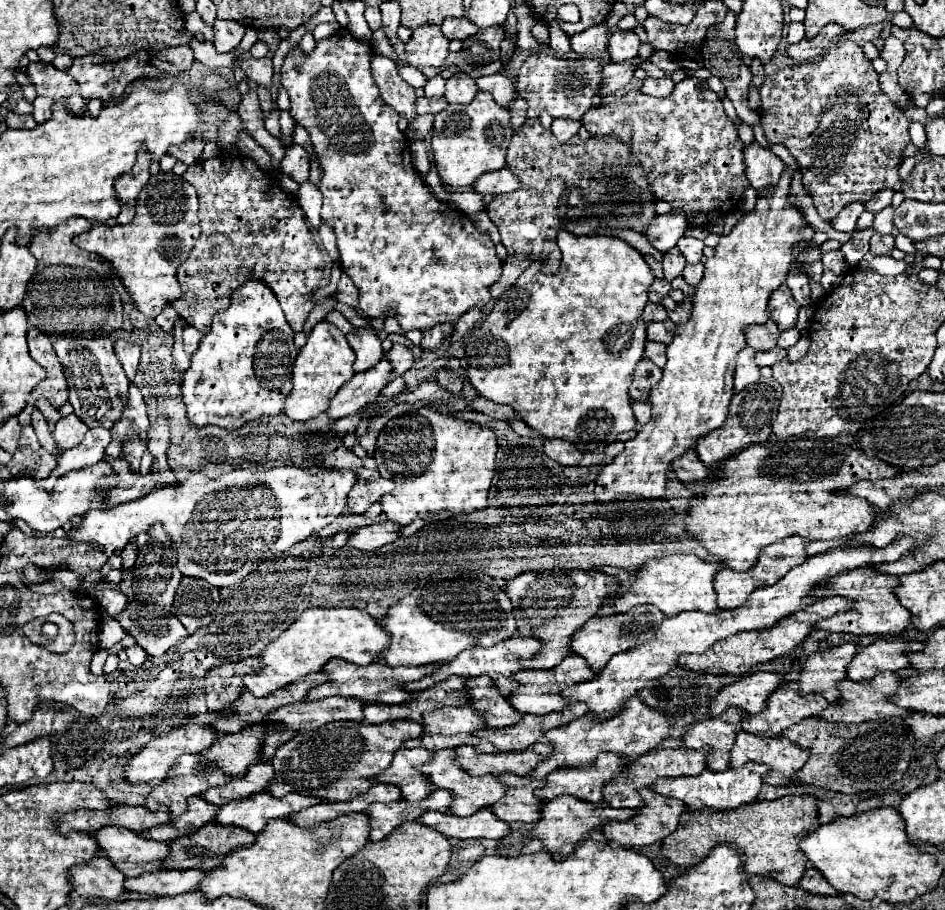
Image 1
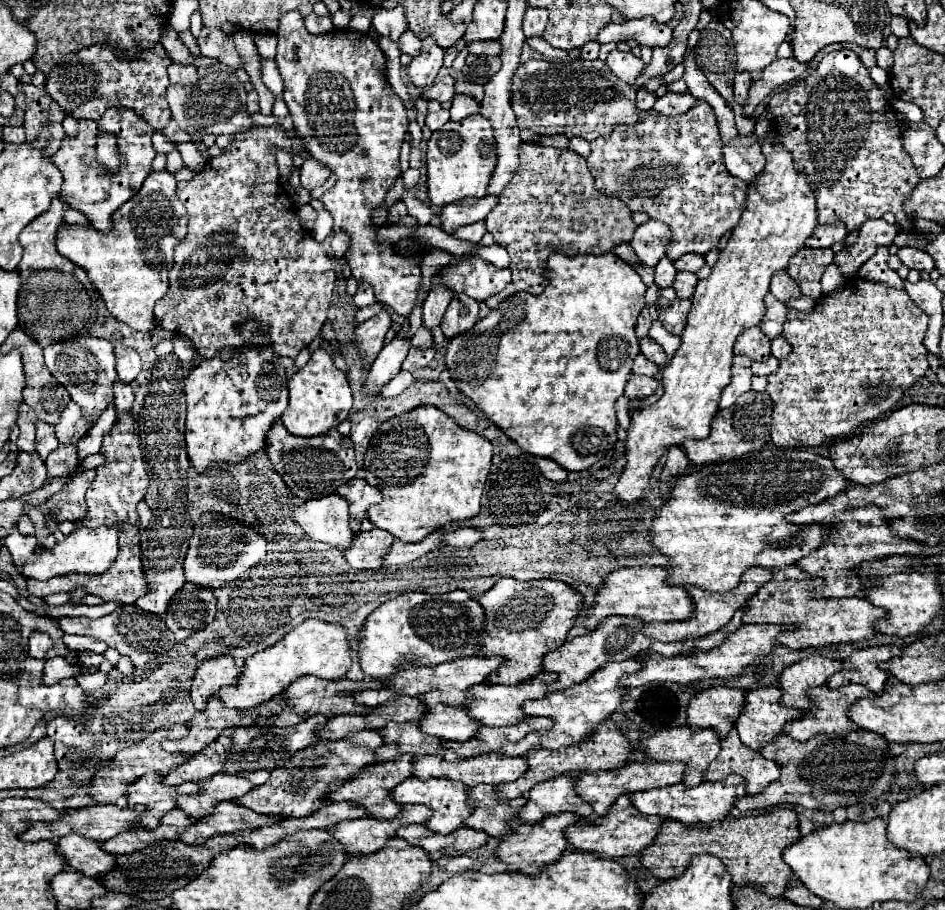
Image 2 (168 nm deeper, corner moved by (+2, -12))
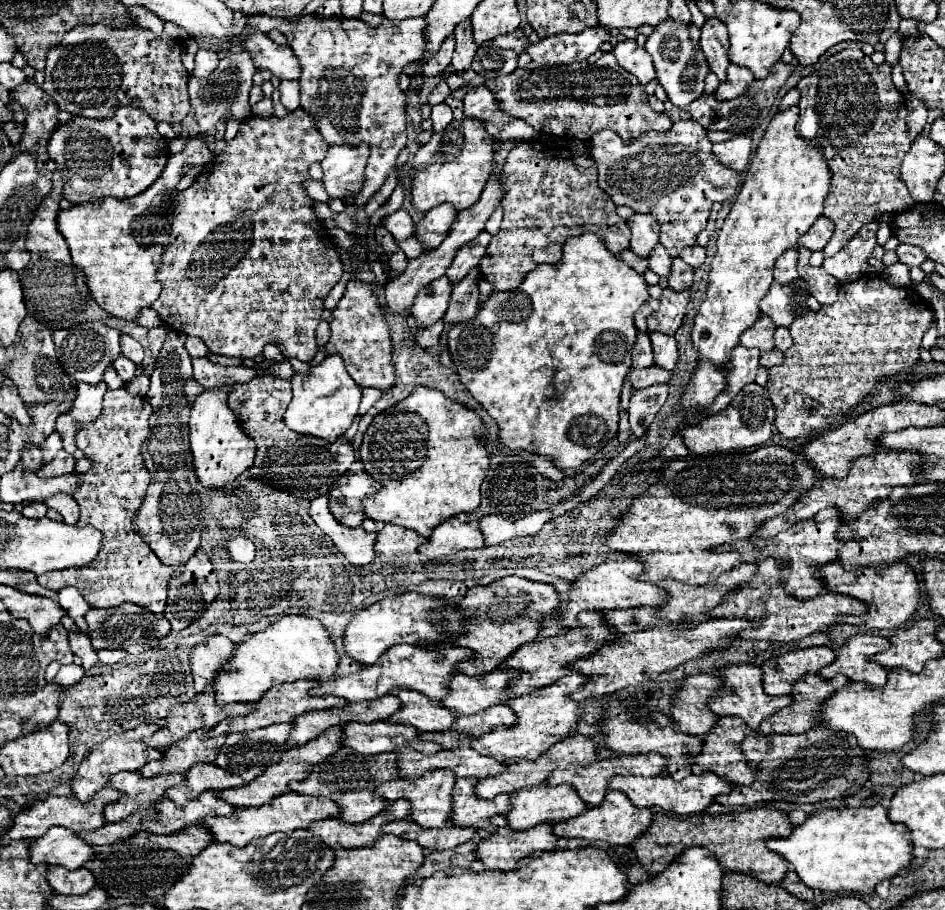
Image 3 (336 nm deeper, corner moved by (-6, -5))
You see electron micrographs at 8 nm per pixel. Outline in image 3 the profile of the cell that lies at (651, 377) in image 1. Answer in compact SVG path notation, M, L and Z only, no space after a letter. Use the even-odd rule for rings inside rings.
M651 366L651 368L643 368L643 370L631 370L629 374L631 384L639 390L639 388L647 388L653 384L663 384L671 380L671 372L659 368L659 366Z

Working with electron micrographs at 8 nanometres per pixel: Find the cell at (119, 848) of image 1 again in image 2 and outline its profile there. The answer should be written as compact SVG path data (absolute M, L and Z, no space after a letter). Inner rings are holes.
M69 833L61 837L57 843L57 853L65 859L65 863L87 877L99 877L113 869L115 855L109 855L101 849L101 845L93 839L85 839L77 833Z

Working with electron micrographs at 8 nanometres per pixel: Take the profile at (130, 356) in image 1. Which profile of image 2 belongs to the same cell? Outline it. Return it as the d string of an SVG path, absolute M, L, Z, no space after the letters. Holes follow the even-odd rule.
M115 347L115 359L117 359L117 375L123 383L131 383L139 371L141 361L133 347Z

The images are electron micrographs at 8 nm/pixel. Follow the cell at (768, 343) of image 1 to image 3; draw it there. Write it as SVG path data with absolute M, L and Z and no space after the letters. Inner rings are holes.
M759 316L759 320L749 330L743 332L741 344L745 348L759 348L761 352L769 352L775 348L773 334L775 334L773 320L769 316Z

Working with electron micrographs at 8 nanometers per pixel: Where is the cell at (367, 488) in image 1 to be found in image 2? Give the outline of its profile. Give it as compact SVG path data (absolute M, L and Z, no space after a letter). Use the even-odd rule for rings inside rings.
M353 477L353 479L349 479L349 483L343 483L337 489L337 493L341 497L345 497L349 503L349 523L355 533L359 533L359 525L365 519L367 509L383 499L381 491L367 485L365 479L361 479L361 477Z

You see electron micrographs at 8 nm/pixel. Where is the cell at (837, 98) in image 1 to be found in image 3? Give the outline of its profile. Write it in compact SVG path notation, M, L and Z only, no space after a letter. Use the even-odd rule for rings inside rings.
M849 46L829 56L795 86L801 94L797 132L821 150L831 170L831 190L823 214L835 222L835 232L823 249L825 258L835 255L849 236L883 212L905 212L913 198L901 180L901 162L909 152L907 106L891 80L891 66L873 64L861 48Z

